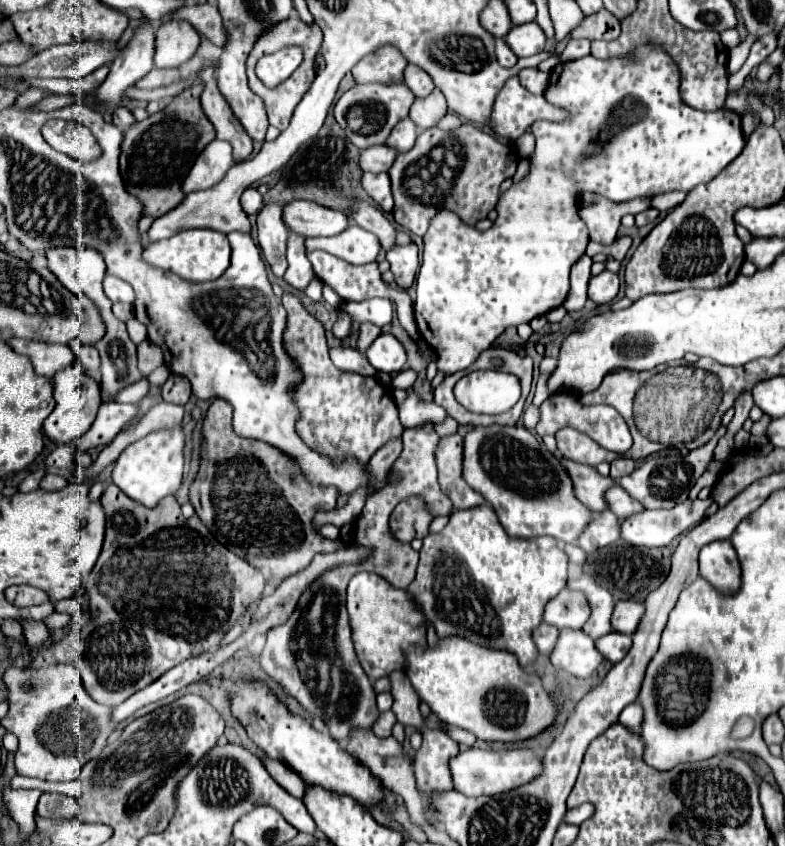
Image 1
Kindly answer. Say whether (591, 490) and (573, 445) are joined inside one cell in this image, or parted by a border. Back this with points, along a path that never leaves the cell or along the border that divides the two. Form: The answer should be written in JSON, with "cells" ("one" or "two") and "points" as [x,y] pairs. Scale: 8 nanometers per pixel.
{"cells":"two","points":[[557,453],[562,454],[566,459],[570,459],[570,461],[575,461],[576,463],[583,463],[589,465],[590,467],[596,468]]}

